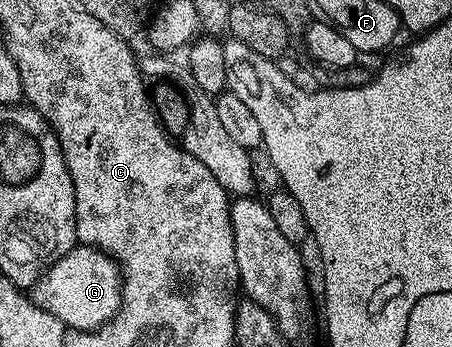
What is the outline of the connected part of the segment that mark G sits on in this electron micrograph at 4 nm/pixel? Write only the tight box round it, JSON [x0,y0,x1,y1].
[28,243,122,330]

